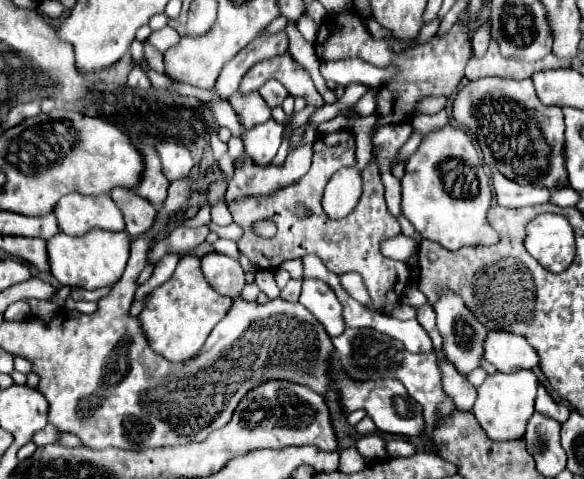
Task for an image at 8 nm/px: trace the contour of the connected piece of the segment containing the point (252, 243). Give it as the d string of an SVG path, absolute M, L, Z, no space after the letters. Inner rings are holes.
M339 130L333 134L319 134L315 140L315 154L311 170L295 182L295 186L287 186L287 190L277 190L271 196L263 198L243 198L239 202L231 202L229 212L233 220L243 228L243 238L239 240L239 250L259 268L275 268L285 260L303 258L307 254L315 254L327 266L327 270L335 274L357 272L363 276L367 292L371 296L371 304L367 306L373 312L391 316L393 308L401 302L403 290L409 284L409 266L405 262L389 260L381 254L381 242L393 238L401 232L399 222L387 210L383 184L379 176L377 162L373 160L363 172L363 194L355 210L343 220L331 220L323 208L321 198L325 184L329 178L341 170L355 166L355 136L351 130ZM261 220L269 220L277 226L277 234L273 238L263 238L255 232L255 224Z

